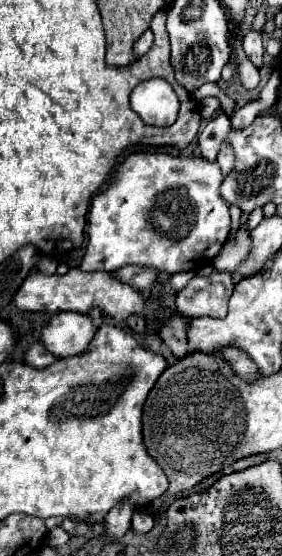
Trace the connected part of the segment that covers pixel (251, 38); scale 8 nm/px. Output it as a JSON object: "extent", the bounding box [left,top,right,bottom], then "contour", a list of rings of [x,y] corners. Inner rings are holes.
{"extent":[244,31,264,69],"contour":[[[250,31],[246,37],[244,37],[244,53],[246,57],[256,65],[256,69],[262,69],[264,67],[264,45],[262,45],[262,35],[258,31]]]}

